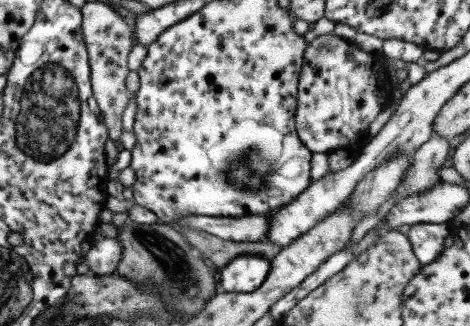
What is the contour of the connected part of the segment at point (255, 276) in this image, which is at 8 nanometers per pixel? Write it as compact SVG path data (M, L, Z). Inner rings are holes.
M236 256L226 266L221 267L218 289L228 293L252 292L264 281L269 268L270 260L262 256Z

